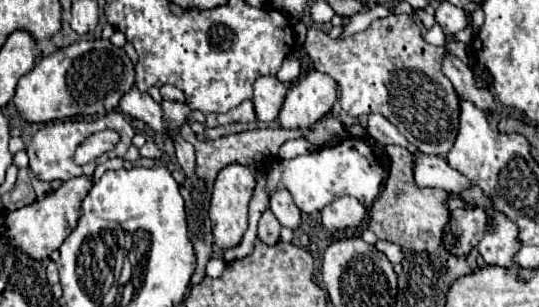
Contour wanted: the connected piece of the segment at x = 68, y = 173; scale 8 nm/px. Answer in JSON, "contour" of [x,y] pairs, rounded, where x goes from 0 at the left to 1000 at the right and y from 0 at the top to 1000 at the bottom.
{"contour":[[[204,365],[200,378],[178,391],[178,397],[119,397],[119,404],[96,404],[96,410],[85,410],[78,423],[71,423],[71,436],[59,450],[59,463],[52,469],[48,482],[48,502],[56,515],[56,554],[67,567],[71,586],[82,586],[82,593],[96,593],[96,586],[130,586],[137,573],[171,573],[174,547],[182,534],[167,528],[160,541],[145,541],[137,534],[137,489],[141,476],[160,450],[160,436],[171,436],[171,430],[182,430],[182,423],[197,423],[197,417],[212,417],[223,430],[226,443],[226,463],[204,495],[204,502],[193,502],[193,521],[200,515],[226,515],[234,502],[234,489],[241,482],[245,469],[245,450],[249,450],[249,417],[241,410],[241,397],[223,371],[223,365]]]}

